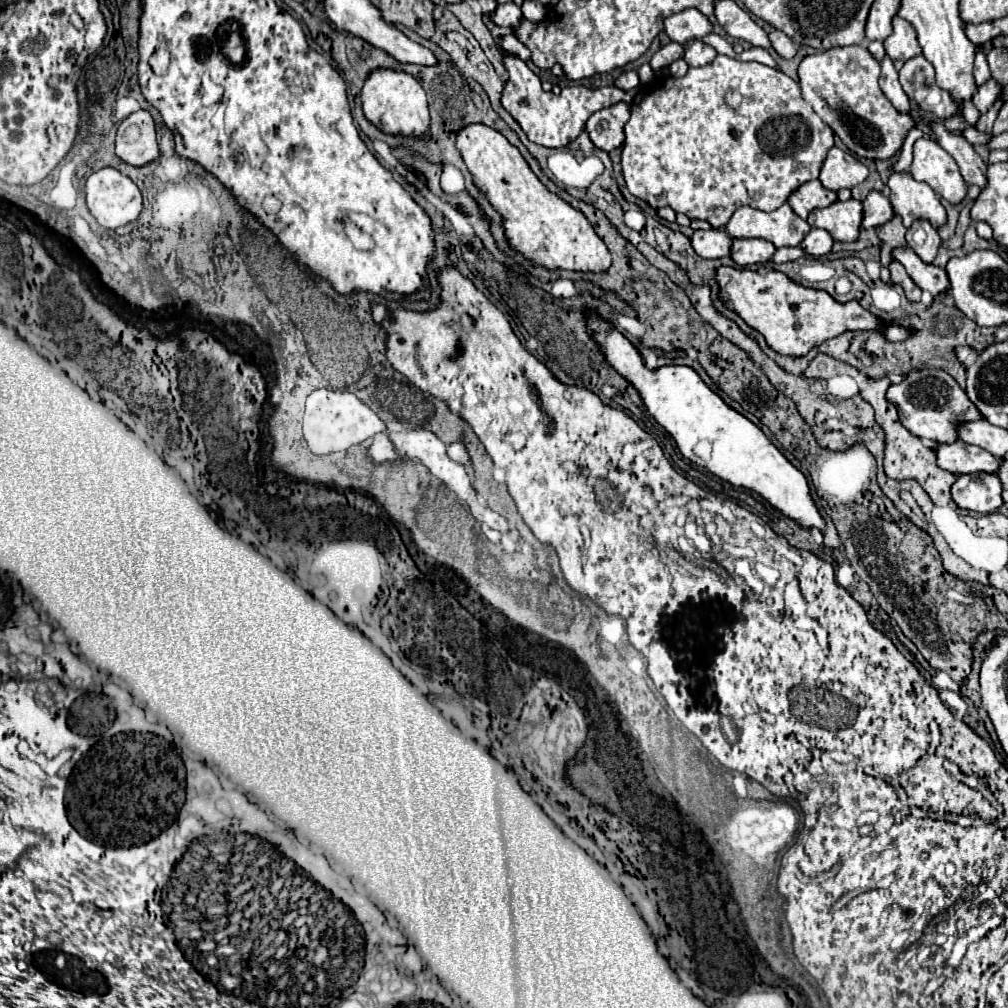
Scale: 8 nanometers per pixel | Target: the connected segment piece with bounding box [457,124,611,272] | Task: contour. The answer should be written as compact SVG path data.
M469 124L457 132L457 148L475 184L505 218L505 234L517 252L545 268L605 272L611 266L611 254L605 242L595 234L583 212L575 210L557 194L551 194L503 134L485 124Z

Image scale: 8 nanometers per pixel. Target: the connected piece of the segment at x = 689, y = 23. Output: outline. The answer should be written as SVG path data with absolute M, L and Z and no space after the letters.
M683 10L665 18L665 32L673 42L685 44L689 40L703 38L713 32L713 24L699 10Z

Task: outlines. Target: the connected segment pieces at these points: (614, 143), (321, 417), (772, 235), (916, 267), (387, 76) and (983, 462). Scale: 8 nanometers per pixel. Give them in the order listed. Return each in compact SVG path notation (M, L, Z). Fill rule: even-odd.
M619 102L615 106L595 112L587 122L587 132L599 150L611 152L625 142L625 124L629 120L629 104Z
M315 390L307 396L303 418L303 436L313 454L331 454L365 442L377 432L385 432L379 416L347 390Z
M789 204L773 212L741 206L725 228L733 238L763 238L775 244L775 248L799 246L811 230L807 220L799 218Z
M897 248L893 252L895 260L903 264L911 280L921 288L931 292L933 296L939 296L949 290L949 278L943 268L937 268L933 264L925 264L911 248Z
M375 68L361 90L363 112L377 128L387 134L405 134L405 136L425 136L429 132L429 110L427 96L421 84L407 72L397 72L391 68Z
M957 440L947 446L937 446L937 464L939 468L961 476L961 474L997 474L999 460L979 446L967 446Z

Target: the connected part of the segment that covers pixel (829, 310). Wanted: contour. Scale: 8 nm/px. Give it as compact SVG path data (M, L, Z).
M721 266L717 270L717 280L721 286L719 298L727 304L727 308L735 310L751 328L765 336L767 344L775 352L785 356L803 356L813 346L819 346L821 342L839 336L845 330L881 330L891 342L901 342L909 336L909 330L903 326L883 326L883 322L867 312L859 302L839 304L825 290L813 290L795 284L783 272L769 270L759 274L747 268Z

